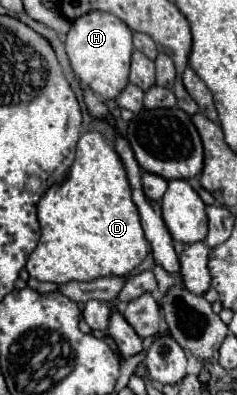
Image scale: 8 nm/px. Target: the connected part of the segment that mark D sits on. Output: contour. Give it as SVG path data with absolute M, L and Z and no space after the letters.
M88 131L80 137L68 177L60 185L50 187L38 201L38 221L40 241L26 263L30 277L38 281L60 285L108 275L128 275L150 251L122 159L114 143L106 141L98 131Z

